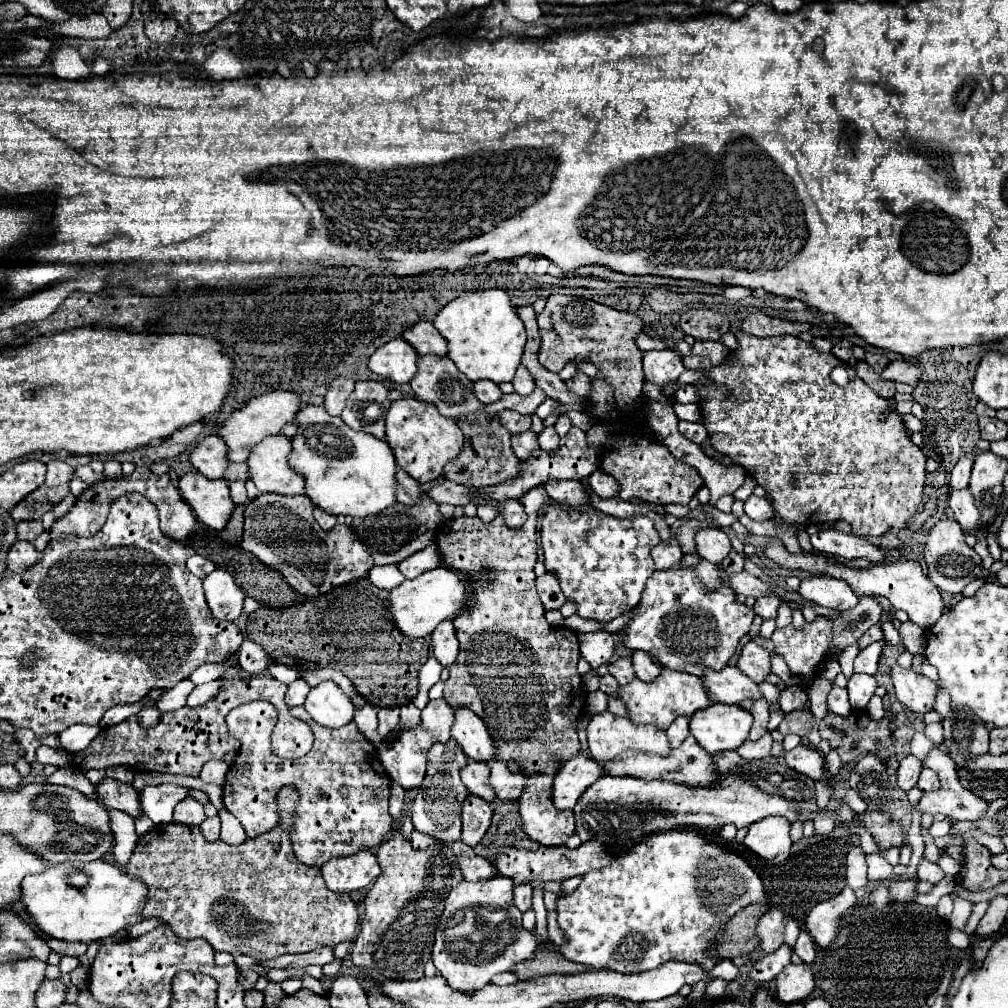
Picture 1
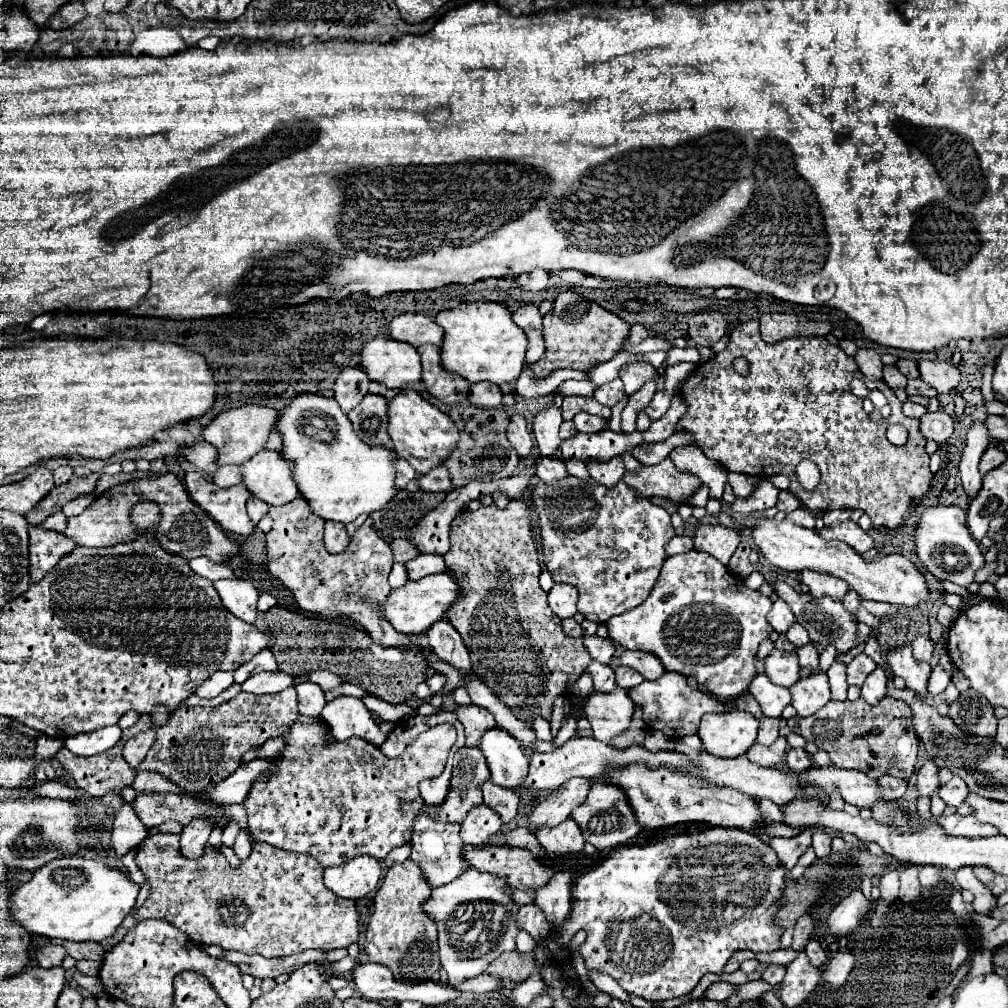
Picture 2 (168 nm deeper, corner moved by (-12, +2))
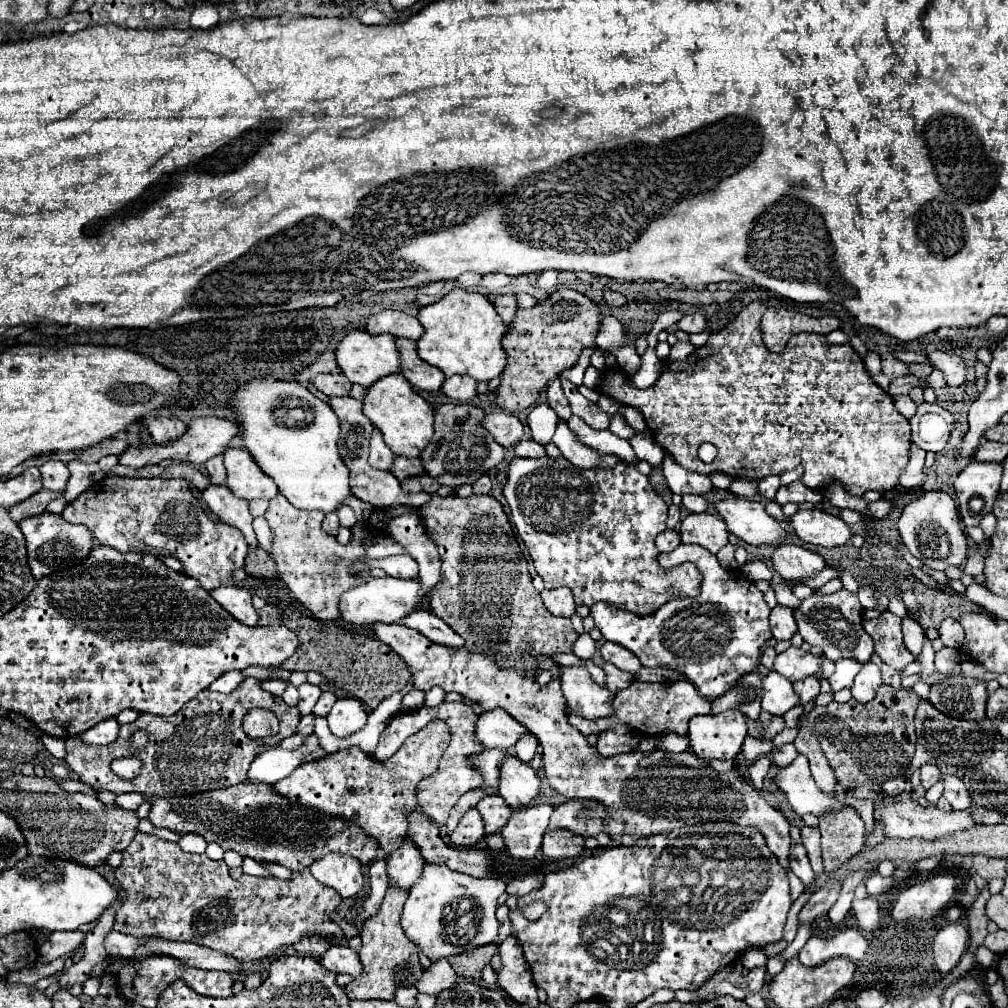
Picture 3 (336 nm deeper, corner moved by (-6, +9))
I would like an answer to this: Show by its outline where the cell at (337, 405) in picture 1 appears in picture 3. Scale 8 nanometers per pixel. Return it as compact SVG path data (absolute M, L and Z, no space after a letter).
M334 372L334 374L318 374L316 378L312 378L312 384L324 392L328 398L332 396L350 396L350 382L342 372Z

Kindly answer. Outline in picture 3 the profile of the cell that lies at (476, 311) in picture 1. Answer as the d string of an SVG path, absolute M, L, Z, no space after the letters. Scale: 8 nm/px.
M454 288L436 304L422 306L418 320L424 326L424 334L416 340L416 346L418 356L424 362L440 368L446 376L466 374L478 382L488 382L502 374L506 366L506 352L500 344L504 336L504 322L502 318L498 318L494 306L486 296Z

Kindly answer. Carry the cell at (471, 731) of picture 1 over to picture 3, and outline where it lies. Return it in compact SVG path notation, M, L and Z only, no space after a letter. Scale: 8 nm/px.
M516 756L506 758L500 768L500 796L514 810L526 808L540 794L540 776Z

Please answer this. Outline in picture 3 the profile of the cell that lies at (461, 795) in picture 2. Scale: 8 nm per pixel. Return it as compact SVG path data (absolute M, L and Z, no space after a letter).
M492 748L492 750L486 750L486 752L478 754L478 758L474 758L474 766L480 768L480 772L484 776L484 786L498 784L502 758L508 758L508 756L514 756L514 748L510 748L510 750Z

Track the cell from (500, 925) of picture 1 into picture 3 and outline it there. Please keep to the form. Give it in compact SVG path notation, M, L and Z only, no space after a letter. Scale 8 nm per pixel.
M426 864L422 876L408 888L408 900L402 912L404 932L422 948L430 960L462 954L484 944L492 944L498 936L496 906L498 896L506 890L504 880L474 878L458 874L442 864Z

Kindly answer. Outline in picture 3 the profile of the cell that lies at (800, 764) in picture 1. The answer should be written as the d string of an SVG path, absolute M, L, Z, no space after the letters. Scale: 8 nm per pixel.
M784 744L784 746L772 750L772 762L776 766L788 766L790 762L794 762L796 756L798 756L798 752L796 752L794 744Z

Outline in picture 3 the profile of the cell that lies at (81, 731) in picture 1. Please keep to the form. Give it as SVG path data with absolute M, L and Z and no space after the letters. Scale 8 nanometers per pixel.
M110 718L106 722L98 722L98 726L94 726L92 730L86 730L80 738L84 744L112 744L118 740L118 732L120 732L120 726L116 722L116 718Z

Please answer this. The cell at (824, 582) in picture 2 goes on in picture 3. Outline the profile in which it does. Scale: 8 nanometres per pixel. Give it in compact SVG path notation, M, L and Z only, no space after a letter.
M782 544L774 548L770 560L772 560L772 568L782 578L806 578L824 570L826 566L820 554L810 552L798 544Z

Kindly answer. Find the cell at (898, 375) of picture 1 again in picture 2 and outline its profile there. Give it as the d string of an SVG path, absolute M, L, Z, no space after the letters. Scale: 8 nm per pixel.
M920 361L918 371L920 379L938 393L946 393L960 383L960 371L946 361Z

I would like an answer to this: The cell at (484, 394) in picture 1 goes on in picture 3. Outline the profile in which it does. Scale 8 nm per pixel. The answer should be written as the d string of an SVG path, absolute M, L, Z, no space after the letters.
M450 376L444 380L442 390L448 398L458 400L458 402L470 402L478 396L476 380L470 376Z

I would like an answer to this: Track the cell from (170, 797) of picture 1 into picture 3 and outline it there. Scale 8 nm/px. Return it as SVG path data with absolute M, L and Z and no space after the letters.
M308 736L308 742L302 748L296 750L282 750L282 748L270 748L262 752L248 770L250 782L266 782L274 784L282 778L286 778L294 768L302 764L302 756L306 750L312 750L316 742L316 736Z

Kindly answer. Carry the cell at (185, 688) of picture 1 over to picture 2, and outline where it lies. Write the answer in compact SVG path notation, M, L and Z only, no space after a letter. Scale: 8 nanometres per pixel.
M220 671L220 673L212 673L204 685L200 685L200 689L196 689L196 695L198 697L204 697L204 699L212 699L216 695L220 695L224 689L228 689L230 685L234 683L234 677L230 671Z

